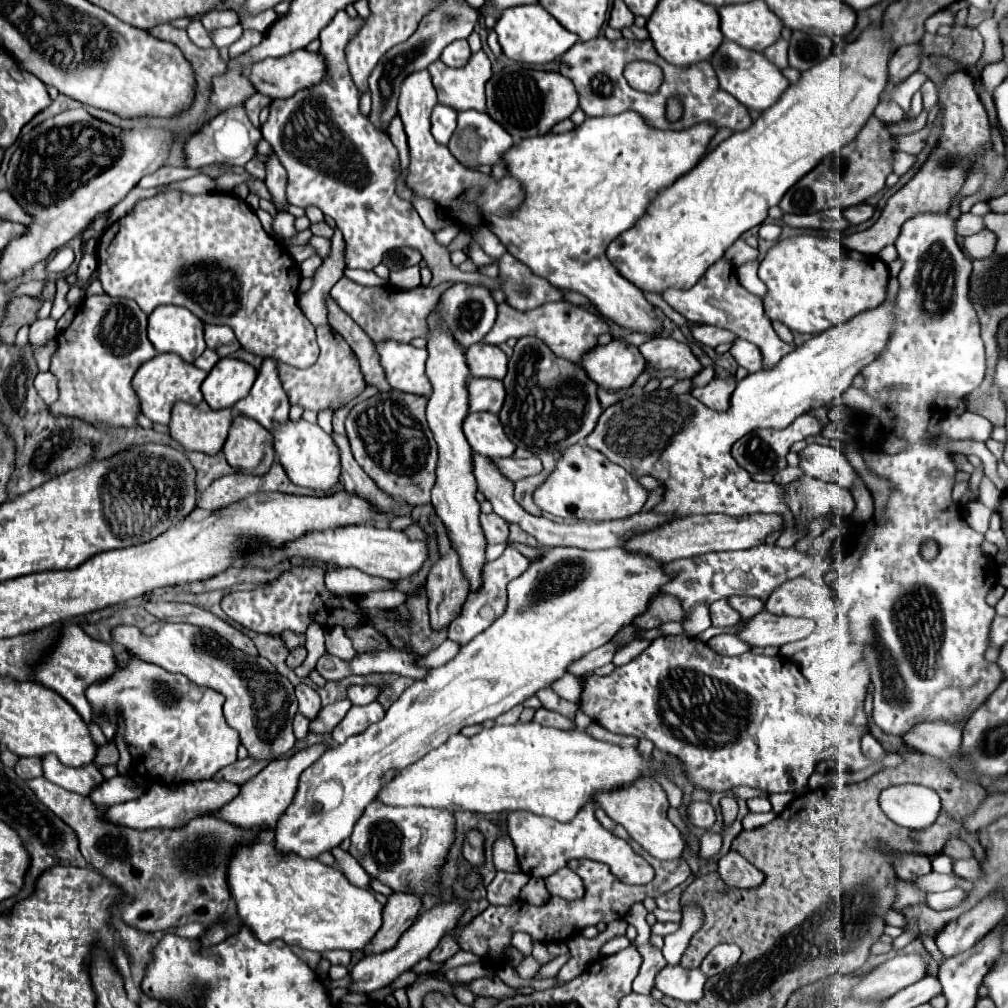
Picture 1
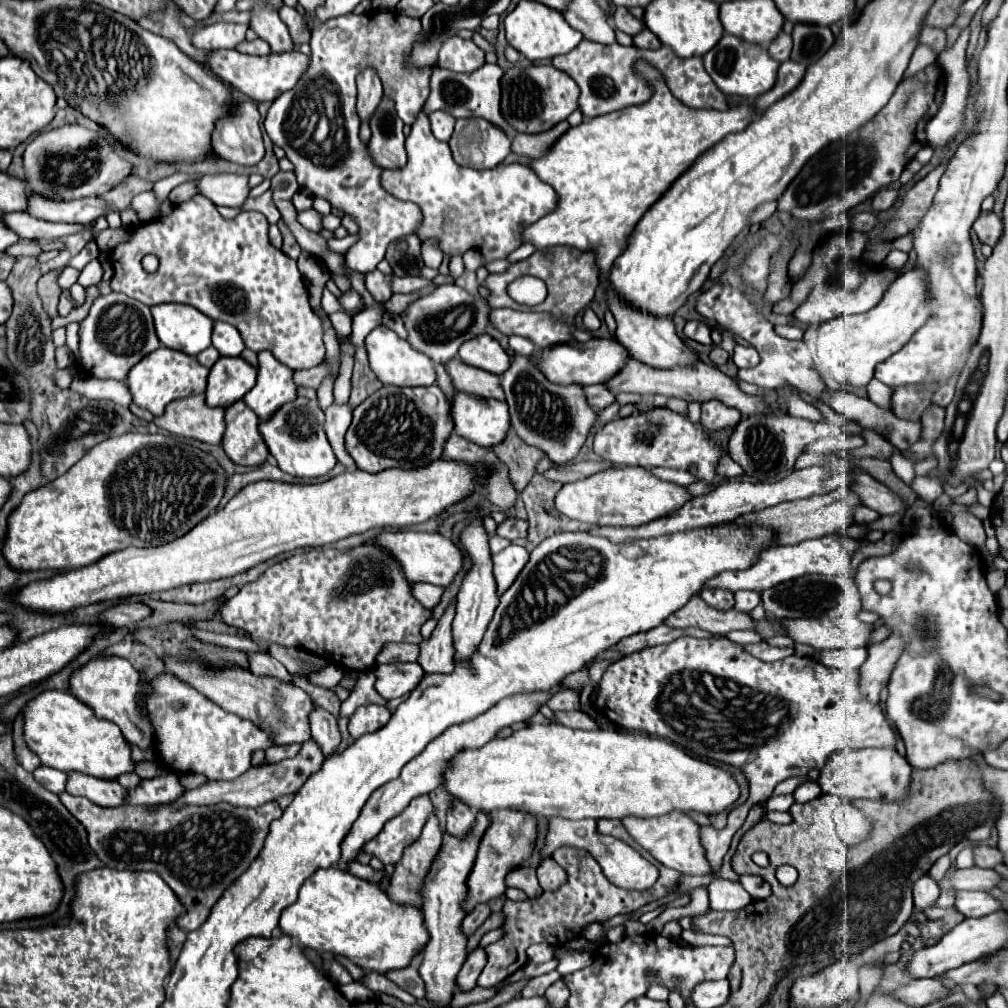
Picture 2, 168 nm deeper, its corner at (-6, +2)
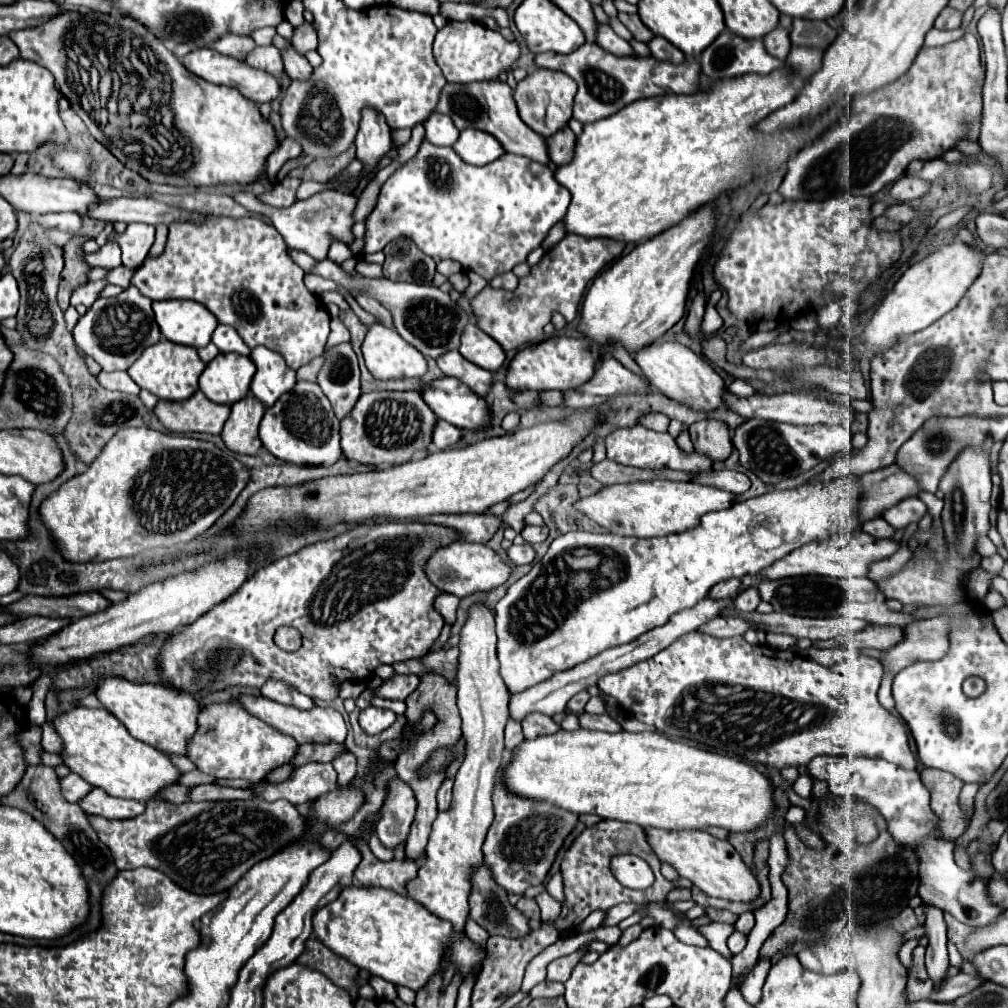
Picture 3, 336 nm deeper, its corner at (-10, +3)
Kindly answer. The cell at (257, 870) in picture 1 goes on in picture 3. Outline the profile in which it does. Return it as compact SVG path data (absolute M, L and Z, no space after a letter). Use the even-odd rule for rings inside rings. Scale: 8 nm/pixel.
M350 886L342 890L334 902L320 908L312 922L318 940L332 948L332 952L344 956L374 976L380 976L396 986L406 986L414 992L430 984L446 958L450 964L440 974L440 990L444 990L456 974L462 982L468 976L478 976L484 960L488 958L486 948L474 944L466 932L456 932L448 920L434 916L420 902L384 888Z

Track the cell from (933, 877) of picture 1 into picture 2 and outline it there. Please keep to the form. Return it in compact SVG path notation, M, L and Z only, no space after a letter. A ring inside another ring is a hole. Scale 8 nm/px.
M970 867L970 869L956 869L950 873L950 885L952 889L970 889L970 891L990 891L992 887L998 885L1000 875L994 869L980 869L980 867Z

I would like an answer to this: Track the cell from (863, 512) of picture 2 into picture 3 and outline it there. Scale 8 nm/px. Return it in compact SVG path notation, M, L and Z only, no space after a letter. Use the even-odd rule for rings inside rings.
M874 518L874 520L864 522L864 524L868 524L868 534L870 534L870 536L876 536L876 538L892 538L894 532L896 532L896 530L894 530L888 522L884 522L882 518Z

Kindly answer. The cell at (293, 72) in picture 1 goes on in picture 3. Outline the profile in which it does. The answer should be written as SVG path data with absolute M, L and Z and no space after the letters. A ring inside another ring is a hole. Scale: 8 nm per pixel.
M196 48L192 52L188 52L182 60L184 68L188 68L192 74L212 82L212 84L224 84L224 86L230 86L230 88L236 88L242 96L246 96L248 100L252 102L272 102L280 96L280 86L276 82L276 78L272 78L270 74L266 74L264 70L256 70L256 68L250 68L246 62L238 62L230 56L224 56L216 50L210 50L210 48Z

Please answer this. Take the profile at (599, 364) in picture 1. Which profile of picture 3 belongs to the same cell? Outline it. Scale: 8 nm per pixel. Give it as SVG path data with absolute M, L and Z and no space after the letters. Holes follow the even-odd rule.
M550 336L544 342L522 348L510 362L506 372L506 386L510 390L570 390L588 382L600 354L588 350L588 342L580 338Z

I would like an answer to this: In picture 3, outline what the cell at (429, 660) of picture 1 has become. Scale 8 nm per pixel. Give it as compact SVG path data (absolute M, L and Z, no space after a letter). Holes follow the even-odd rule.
M396 674L392 680L386 680L378 688L378 696L382 698L392 698L392 700L406 700L420 684L418 676L402 676Z

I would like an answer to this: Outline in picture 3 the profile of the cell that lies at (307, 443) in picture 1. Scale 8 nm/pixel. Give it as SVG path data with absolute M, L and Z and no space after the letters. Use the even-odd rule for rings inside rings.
M300 380L292 392L286 392L272 408L266 408L260 422L260 440L270 454L284 462L300 466L330 466L342 458L338 428L340 420L332 412L330 400L324 396L322 388L316 382Z

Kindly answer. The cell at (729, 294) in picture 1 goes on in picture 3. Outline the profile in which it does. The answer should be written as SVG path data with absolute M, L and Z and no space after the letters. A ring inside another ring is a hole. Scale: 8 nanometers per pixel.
M734 380L734 382L728 386L728 390L730 390L730 394L734 394L734 396L738 396L738 398L748 398L748 396L754 394L754 388L748 386L744 380Z

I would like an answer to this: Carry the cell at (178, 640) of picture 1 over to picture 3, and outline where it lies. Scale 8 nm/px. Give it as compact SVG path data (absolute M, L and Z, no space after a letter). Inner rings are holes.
M242 696L240 698L240 704L254 716L262 718L264 722L276 726L280 732L292 736L298 744L306 744L306 742L316 742L316 744L328 744L328 742L338 742L338 744L344 744L346 740L346 724L344 724L344 718L340 712L336 712L334 708L312 708L312 710L298 710L298 708L290 708L290 706L284 706L284 704L278 704L278 702L272 702L264 696Z

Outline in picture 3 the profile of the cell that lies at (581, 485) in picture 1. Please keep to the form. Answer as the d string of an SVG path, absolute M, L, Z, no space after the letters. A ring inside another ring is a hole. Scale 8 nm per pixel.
M652 480L652 482L634 482L634 484L616 484L606 486L594 496L578 500L576 508L588 518L620 536L652 538L668 536L674 532L684 532L700 524L700 518L712 510L726 510L734 504L736 494L724 492L720 488L702 486L696 482L670 482L670 480Z

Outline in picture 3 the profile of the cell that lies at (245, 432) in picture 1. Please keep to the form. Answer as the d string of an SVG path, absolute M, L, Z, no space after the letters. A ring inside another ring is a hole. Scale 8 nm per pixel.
M246 394L242 400L234 402L230 418L224 424L222 440L224 444L238 454L256 454L262 446L258 436L258 424L264 416L264 404L252 394Z

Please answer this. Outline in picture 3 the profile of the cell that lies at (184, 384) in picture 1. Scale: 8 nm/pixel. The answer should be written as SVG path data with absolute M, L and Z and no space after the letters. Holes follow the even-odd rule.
M162 338L142 352L142 356L128 368L128 374L140 388L156 394L162 400L186 400L198 390L198 378L204 368L206 364L200 360L196 348L174 344Z

